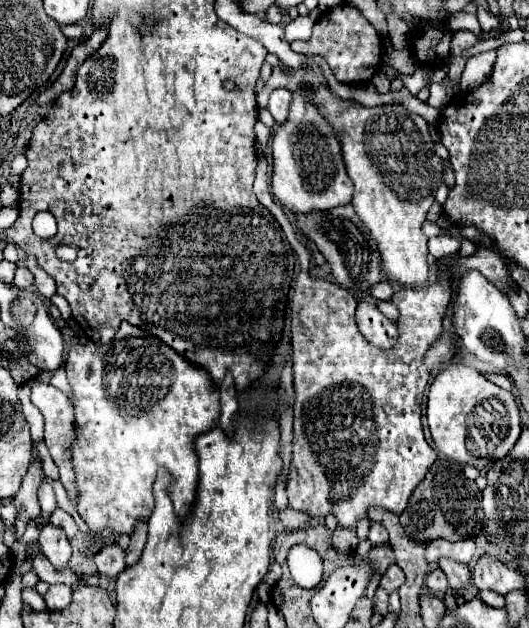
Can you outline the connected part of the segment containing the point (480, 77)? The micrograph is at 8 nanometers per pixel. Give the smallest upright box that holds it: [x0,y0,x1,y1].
[461,50,497,90]

